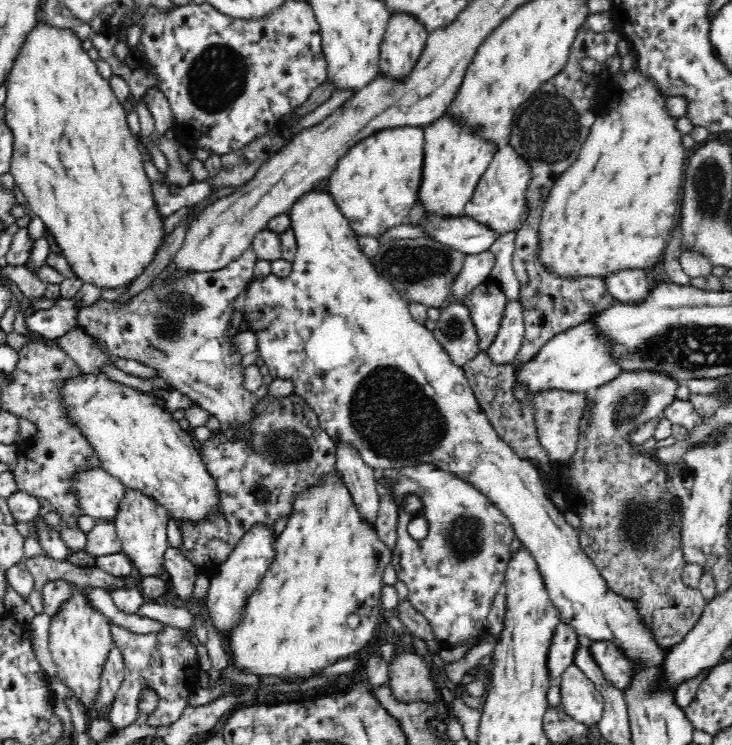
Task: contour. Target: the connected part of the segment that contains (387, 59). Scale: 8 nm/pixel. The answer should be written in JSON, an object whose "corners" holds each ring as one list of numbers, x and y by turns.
{"corners":[[392,11,383,32,379,72,388,77,402,77,425,48,426,25,410,11]]}

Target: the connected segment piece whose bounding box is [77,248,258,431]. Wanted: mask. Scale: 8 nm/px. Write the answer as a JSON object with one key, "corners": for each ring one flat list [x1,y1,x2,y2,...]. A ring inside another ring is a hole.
{"corners":[[248,248,242,256,228,262,220,270,181,270,177,262,168,262,168,266,150,282,150,286,134,294,130,300,120,302,117,299,100,298,90,306,77,308,78,327,100,340,110,356,134,360,146,368,152,368,168,388,180,392,194,404,216,416,228,429,239,431,251,419,251,410,258,403,258,396,246,388,242,354,236,347,236,335,230,334,230,328,234,320,234,302,248,288,257,261,253,249]]}

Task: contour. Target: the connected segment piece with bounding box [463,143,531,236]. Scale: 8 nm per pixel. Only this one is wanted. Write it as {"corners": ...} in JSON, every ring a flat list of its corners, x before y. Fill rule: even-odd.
{"corners":[[501,144,463,208,463,214,486,226,496,236,516,230,526,206,525,190,530,177,531,172,525,160,509,144]]}

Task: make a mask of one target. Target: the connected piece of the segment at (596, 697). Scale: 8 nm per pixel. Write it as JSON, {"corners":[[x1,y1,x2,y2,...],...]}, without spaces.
{"corners":[[576,663,562,672,558,685,559,708,563,714,587,728,599,723,603,713,602,695]]}

